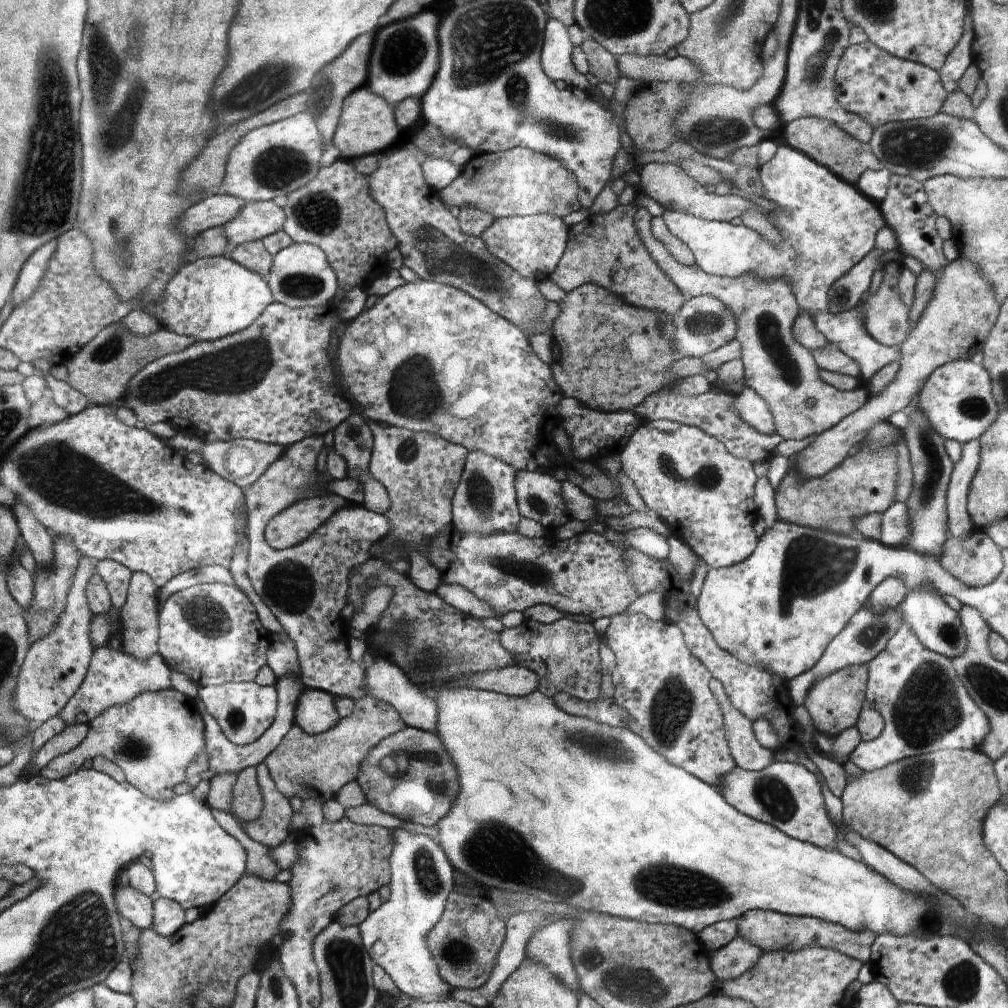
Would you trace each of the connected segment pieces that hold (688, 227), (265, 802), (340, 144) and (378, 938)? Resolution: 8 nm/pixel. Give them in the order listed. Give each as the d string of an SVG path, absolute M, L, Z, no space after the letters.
M788 144L780 145L774 158L760 166L759 177L763 184L764 198L780 206L780 210L768 214L768 220L782 236L782 242L778 246L766 242L764 236L760 236L754 228L748 228L746 224L736 226L723 220L704 220L693 214L670 209L666 209L661 217L670 232L690 248L695 264L711 275L737 277L756 273L759 279L786 279L793 288L800 311L808 311L815 320L816 328L825 334L828 342L858 361L863 377L872 378L883 366L899 362L900 346L886 347L869 335L863 320L863 307L859 304L852 310L841 313L834 314L829 311L829 292L833 284L876 247L877 232L886 226L879 203L866 197L856 186L838 177L825 165L818 164L806 153L793 149Z
M264 763L257 767L257 782L262 794L262 812L252 822L242 822L243 832L266 848L276 848L292 837L294 812L289 798L278 792Z
M360 87L344 99L331 145L341 158L355 160L364 154L386 150L396 140L396 136L398 136L398 128L396 128L394 106L390 106L384 97L372 94L370 89Z
M394 829L394 851L392 854L392 882L389 883L391 888L391 897L383 902L380 907L370 914L358 925L360 936L362 937L362 944L364 948L369 952L371 959L374 963L378 964L384 972L389 973L390 978L397 985L398 989L408 996L416 999L416 994L424 1000L424 994L442 994L448 990L448 984L446 980L439 975L437 964L434 960L433 953L430 952L430 948L427 945L427 935L433 930L436 924L441 920L441 916L445 912L446 904L448 904L448 898L455 887L454 875L456 870L453 868L452 862L449 857L446 856L445 851L441 848L440 844L436 844L432 838L426 835L412 835L408 834L406 830Z

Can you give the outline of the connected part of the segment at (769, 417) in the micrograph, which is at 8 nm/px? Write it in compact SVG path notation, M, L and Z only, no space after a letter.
M750 387L744 388L738 394L735 407L737 413L760 432L765 435L776 433L773 413L770 412L766 401L761 396L758 396L754 389Z

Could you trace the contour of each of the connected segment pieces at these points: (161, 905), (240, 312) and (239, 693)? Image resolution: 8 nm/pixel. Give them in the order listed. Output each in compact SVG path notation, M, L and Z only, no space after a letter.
M154 896L154 924L150 930L170 938L185 927L187 910L176 900L162 896Z
M206 257L188 262L177 275L173 276L162 303L142 308L158 317L164 328L200 341L215 341L232 336L235 332L244 331L262 316L265 308L272 302L274 302L273 292L260 273L247 269L233 258Z
M256 681L229 682L221 685L201 687L199 693L210 710L210 713L220 722L226 736L236 745L250 745L257 742L276 721L277 705L280 697L274 685L262 686Z

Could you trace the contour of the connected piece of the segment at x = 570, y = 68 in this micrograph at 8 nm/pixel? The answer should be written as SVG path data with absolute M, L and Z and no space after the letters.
M550 17L546 24L546 40L542 46L542 60L546 60L546 72L554 80L564 80L569 89L579 88L581 91L591 89L586 75L576 71L572 58L572 42L568 39L568 27L557 18Z

